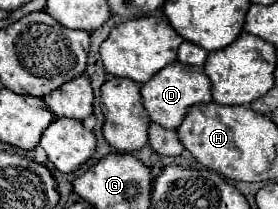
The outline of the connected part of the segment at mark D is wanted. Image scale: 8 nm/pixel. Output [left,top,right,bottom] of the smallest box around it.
[141,62,211,130]

